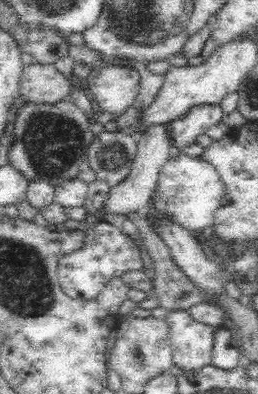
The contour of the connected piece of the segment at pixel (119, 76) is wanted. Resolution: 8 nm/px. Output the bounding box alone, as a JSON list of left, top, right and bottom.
[86,66,140,116]

